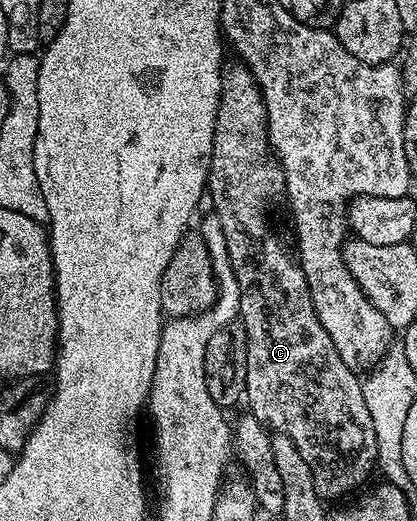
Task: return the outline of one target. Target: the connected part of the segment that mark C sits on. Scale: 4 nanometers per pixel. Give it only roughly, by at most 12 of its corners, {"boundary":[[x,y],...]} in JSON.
{"boundary":[[222,67],[206,191],[241,291],[248,411],[323,502],[375,472],[358,373],[267,210],[249,68]]}

